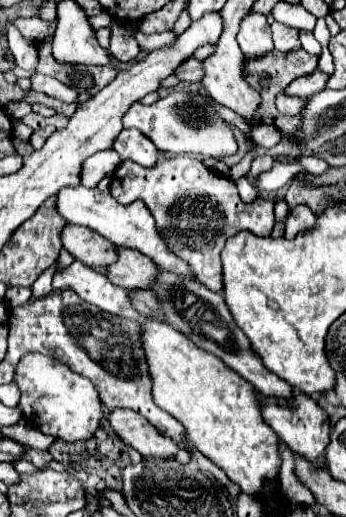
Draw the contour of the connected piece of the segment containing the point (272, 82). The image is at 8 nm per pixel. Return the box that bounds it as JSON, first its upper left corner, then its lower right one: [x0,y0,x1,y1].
[244,49,318,123]

